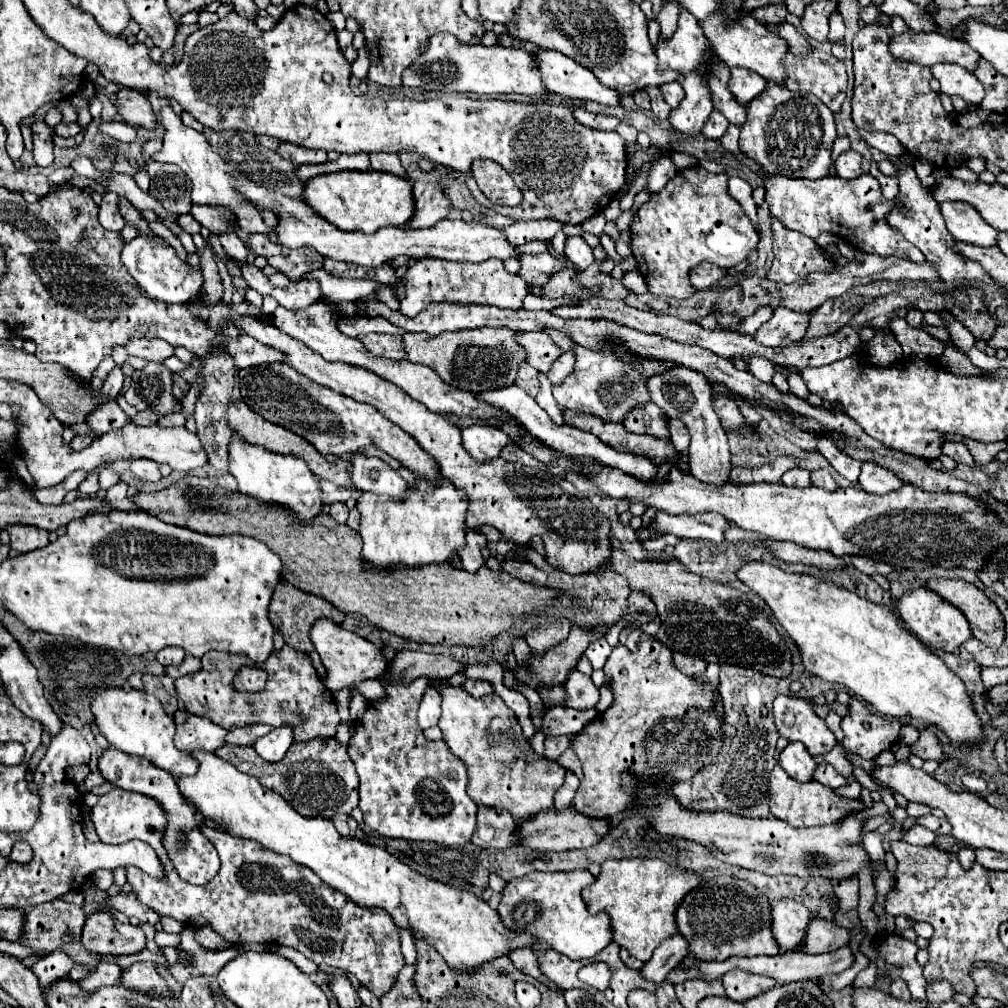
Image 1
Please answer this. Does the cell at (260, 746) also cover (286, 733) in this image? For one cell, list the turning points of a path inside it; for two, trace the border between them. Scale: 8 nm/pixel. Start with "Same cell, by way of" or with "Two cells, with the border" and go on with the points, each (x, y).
Same cell, by way of (277, 743)

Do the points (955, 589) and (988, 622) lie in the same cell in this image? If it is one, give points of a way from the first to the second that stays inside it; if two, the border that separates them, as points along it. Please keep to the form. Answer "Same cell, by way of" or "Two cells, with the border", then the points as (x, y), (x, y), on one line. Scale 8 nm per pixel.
Same cell, by way of (978, 607)

